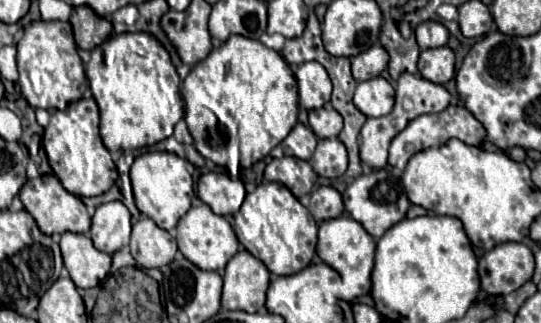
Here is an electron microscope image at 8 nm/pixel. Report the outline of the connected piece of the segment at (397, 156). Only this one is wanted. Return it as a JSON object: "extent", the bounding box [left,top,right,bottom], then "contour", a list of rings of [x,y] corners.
{"extent":[389,106,487,170],"contour":[[[449,106],[447,110],[443,110],[439,114],[423,114],[423,116],[415,118],[413,122],[409,122],[409,126],[393,138],[391,148],[389,148],[389,164],[403,170],[411,156],[415,156],[423,150],[443,146],[451,138],[459,138],[471,146],[483,146],[487,142],[487,130],[485,130],[485,126],[481,126],[481,122],[477,122],[477,118],[473,118],[473,114],[465,106]]]}

